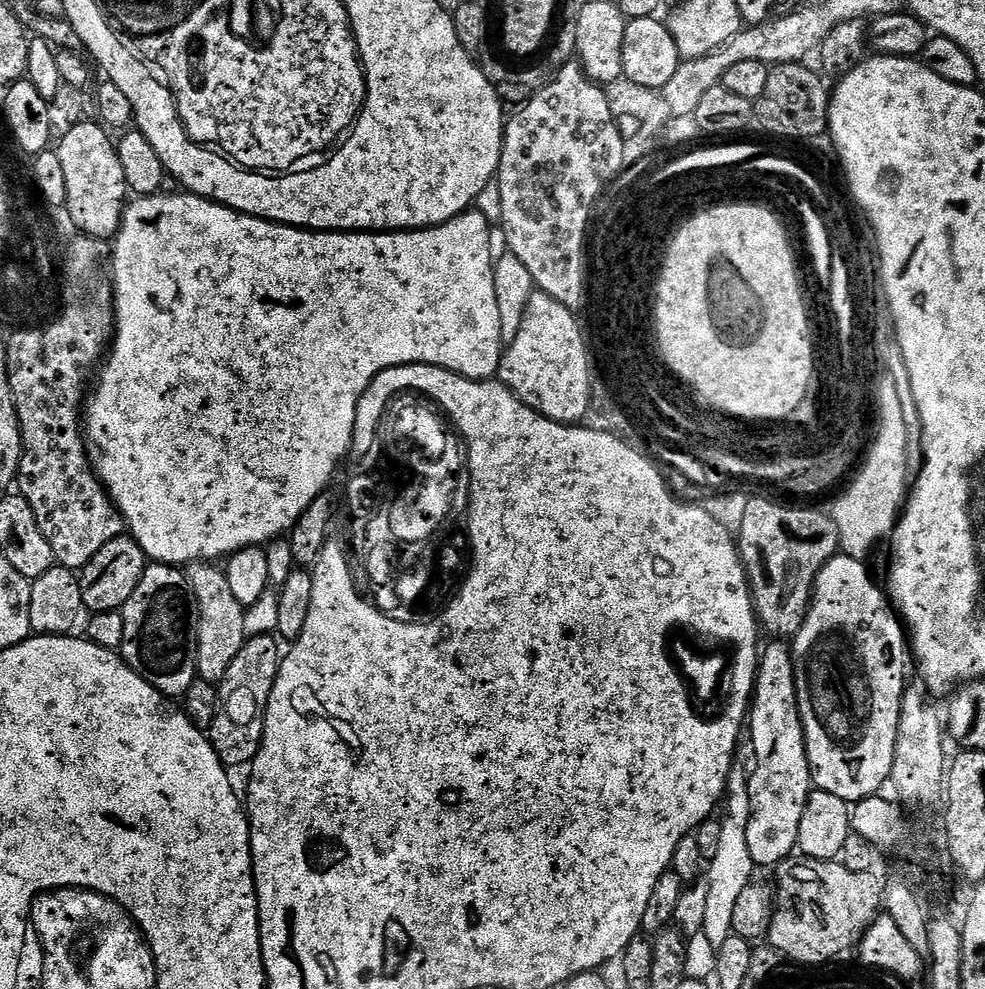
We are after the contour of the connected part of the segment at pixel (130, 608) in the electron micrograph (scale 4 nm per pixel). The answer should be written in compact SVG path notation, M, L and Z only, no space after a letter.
M149 563L140 576L138 586L134 594L123 604L120 609L123 618L123 636L118 654L125 662L133 666L140 664L182 664L186 660L186 634L184 632L184 620L186 618L187 577L176 566L167 564Z

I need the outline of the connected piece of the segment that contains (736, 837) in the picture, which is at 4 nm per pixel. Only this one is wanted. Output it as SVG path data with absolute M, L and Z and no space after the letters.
M734 766L731 769L726 792L727 798L724 802L726 812L720 820L722 826L718 846L714 858L706 866L708 895L701 930L715 950L733 935L731 924L734 903L743 888L753 881L752 872L756 870L756 865L750 858L749 846L746 845L746 826L749 824L750 814L748 776L740 769L740 766Z

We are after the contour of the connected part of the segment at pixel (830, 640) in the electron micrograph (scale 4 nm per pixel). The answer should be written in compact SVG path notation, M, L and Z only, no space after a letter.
M837 554L822 566L822 570L816 576L816 581L812 586L812 599L808 606L808 613L802 622L802 626L797 630L794 639L791 641L792 669L796 672L796 697L800 707L800 717L804 727L804 745L808 756L808 765L812 771L813 785L819 791L826 794L834 794L834 798L847 800L849 805L855 806L861 800L866 800L877 795L876 792L883 784L889 783L889 776L892 770L892 763L895 756L895 739L898 738L898 724L900 716L900 704L906 689L904 682L904 652L906 656L906 632L901 621L894 613L885 589L880 588L872 581L872 576L868 573L869 565L862 560L855 560L843 554Z

